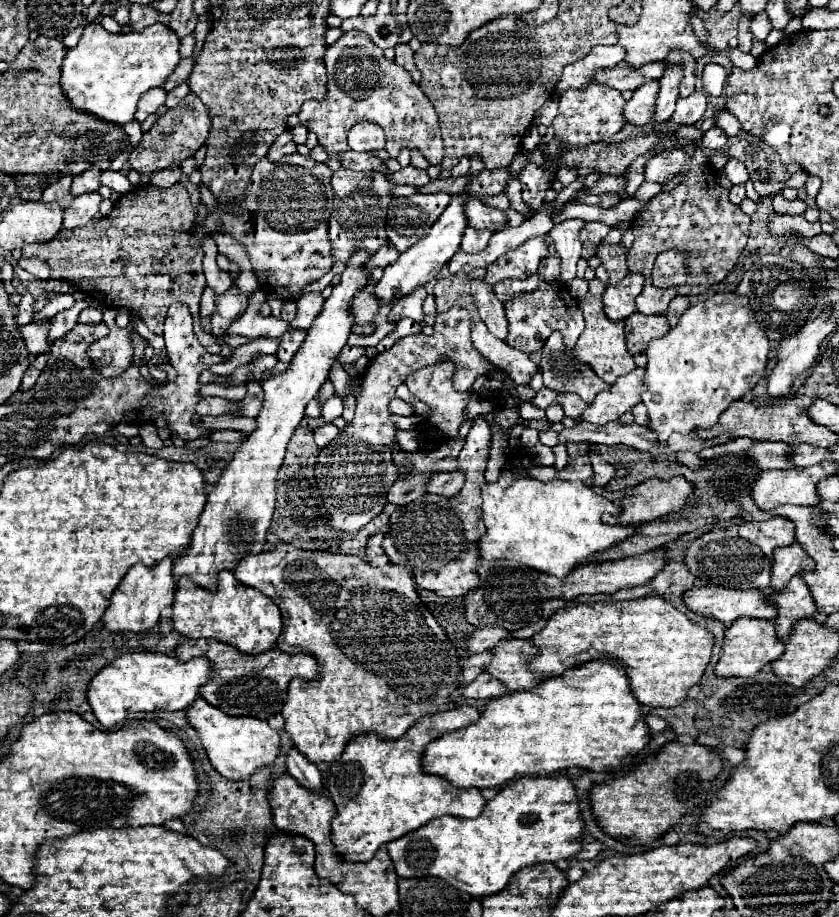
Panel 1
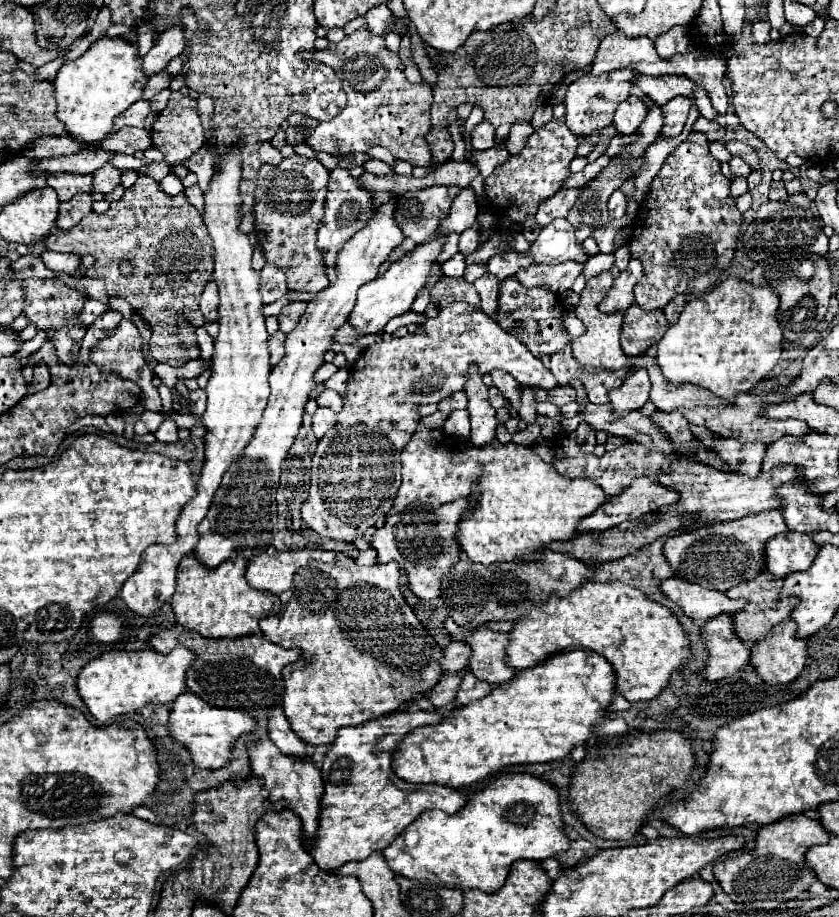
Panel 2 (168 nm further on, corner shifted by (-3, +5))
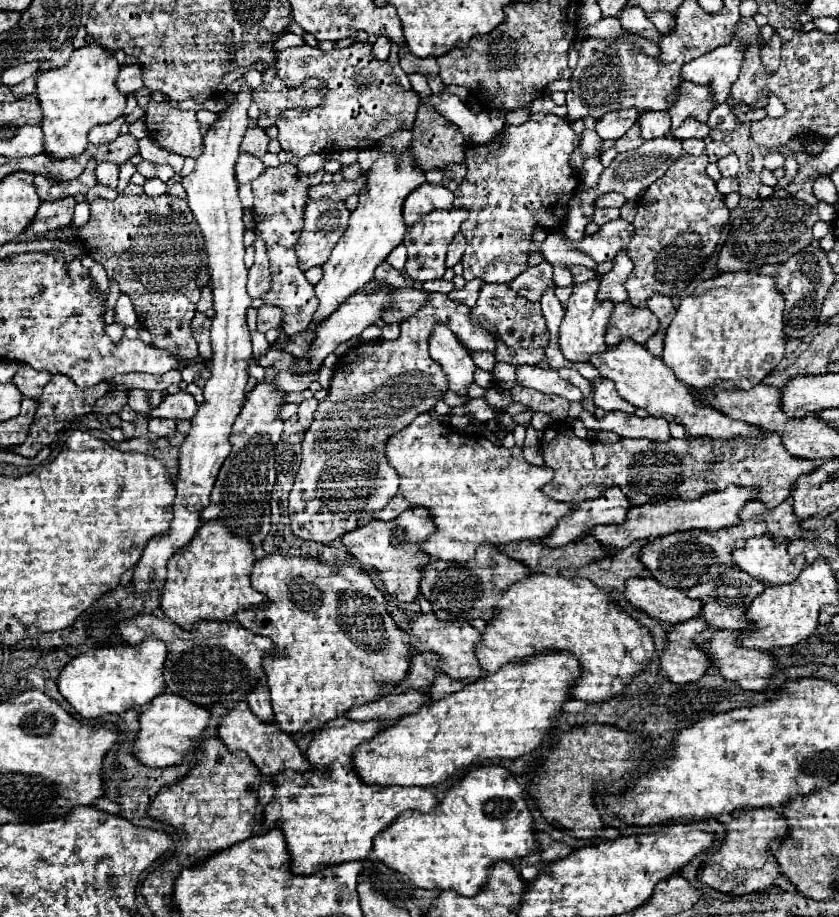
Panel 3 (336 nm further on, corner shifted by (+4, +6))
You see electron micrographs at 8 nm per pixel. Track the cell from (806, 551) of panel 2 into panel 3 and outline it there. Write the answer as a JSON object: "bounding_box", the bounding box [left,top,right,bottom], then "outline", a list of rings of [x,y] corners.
{"bounding_box":[732,535,806,585],"outline":[[[770,535],[754,537],[748,539],[744,549],[732,551],[732,561],[742,571],[746,571],[748,575],[752,575],[754,579],[766,585],[792,583],[806,567],[806,561],[802,555],[790,557],[786,547],[788,543],[776,547]]]}

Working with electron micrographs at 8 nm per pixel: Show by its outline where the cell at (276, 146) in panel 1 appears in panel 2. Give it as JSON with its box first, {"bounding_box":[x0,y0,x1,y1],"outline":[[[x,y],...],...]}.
{"bounding_box":[259,142,283,164],"outline":[[[265,142],[265,144],[259,148],[259,158],[261,158],[261,162],[265,162],[265,164],[279,164],[279,162],[283,160],[281,150],[275,148],[271,142]]]}

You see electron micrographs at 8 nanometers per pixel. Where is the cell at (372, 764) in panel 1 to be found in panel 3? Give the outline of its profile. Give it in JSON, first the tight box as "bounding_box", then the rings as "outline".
{"bounding_box":[264,721,438,875],"outline":[[[348,721],[342,727],[324,727],[306,749],[306,759],[310,769],[306,773],[296,771],[280,771],[274,779],[274,799],[264,807],[264,827],[266,829],[280,829],[286,839],[286,849],[290,853],[292,873],[296,875],[312,875],[324,867],[340,865],[346,861],[364,861],[372,851],[372,841],[376,833],[384,831],[402,811],[416,809],[420,813],[430,813],[438,799],[430,789],[424,787],[380,787],[380,785],[366,785],[360,781],[352,767],[352,753],[354,749],[372,739],[384,725],[380,721]]]}

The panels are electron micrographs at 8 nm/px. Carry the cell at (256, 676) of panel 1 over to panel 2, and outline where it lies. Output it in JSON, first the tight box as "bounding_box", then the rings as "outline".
{"bounding_box":[151,630,301,714],"outline":[[[163,630],[151,638],[151,646],[157,652],[165,652],[167,648],[185,646],[197,654],[197,660],[187,670],[187,686],[193,694],[201,696],[211,706],[217,708],[231,708],[249,714],[261,714],[265,710],[273,710],[281,706],[283,700],[283,676],[281,670],[287,664],[301,660],[301,650],[287,650],[279,644],[269,642],[265,636],[249,636],[249,638],[219,638],[209,640],[195,632],[173,632]]]}

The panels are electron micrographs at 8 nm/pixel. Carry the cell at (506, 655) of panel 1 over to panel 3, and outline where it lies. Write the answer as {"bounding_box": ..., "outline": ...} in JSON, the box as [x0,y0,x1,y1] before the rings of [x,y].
{"bounding_box":[408,613,484,683],"outline":[[[418,613],[412,621],[410,621],[410,635],[408,635],[408,643],[414,651],[418,653],[434,653],[438,655],[438,669],[442,673],[446,673],[452,679],[458,679],[462,683],[474,683],[476,679],[480,679],[484,675],[484,669],[478,667],[476,657],[474,657],[474,647],[480,641],[480,633],[462,621],[440,621],[434,613]]]}

